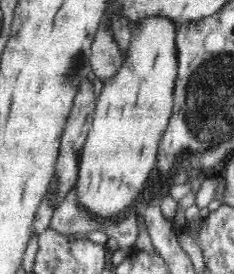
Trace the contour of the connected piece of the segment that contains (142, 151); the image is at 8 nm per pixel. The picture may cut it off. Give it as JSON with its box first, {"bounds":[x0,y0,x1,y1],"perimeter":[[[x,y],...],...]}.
{"bounds":[77,16,178,218],"perimeter":[[[164,16],[144,17],[135,22],[129,40],[129,47],[123,56],[122,66],[108,80],[103,82],[87,139],[81,148],[77,178],[77,200],[95,216],[110,218],[124,214],[136,200],[150,171],[156,164],[159,142],[168,126],[174,104],[174,90],[178,76],[176,56],[176,23]]]}

